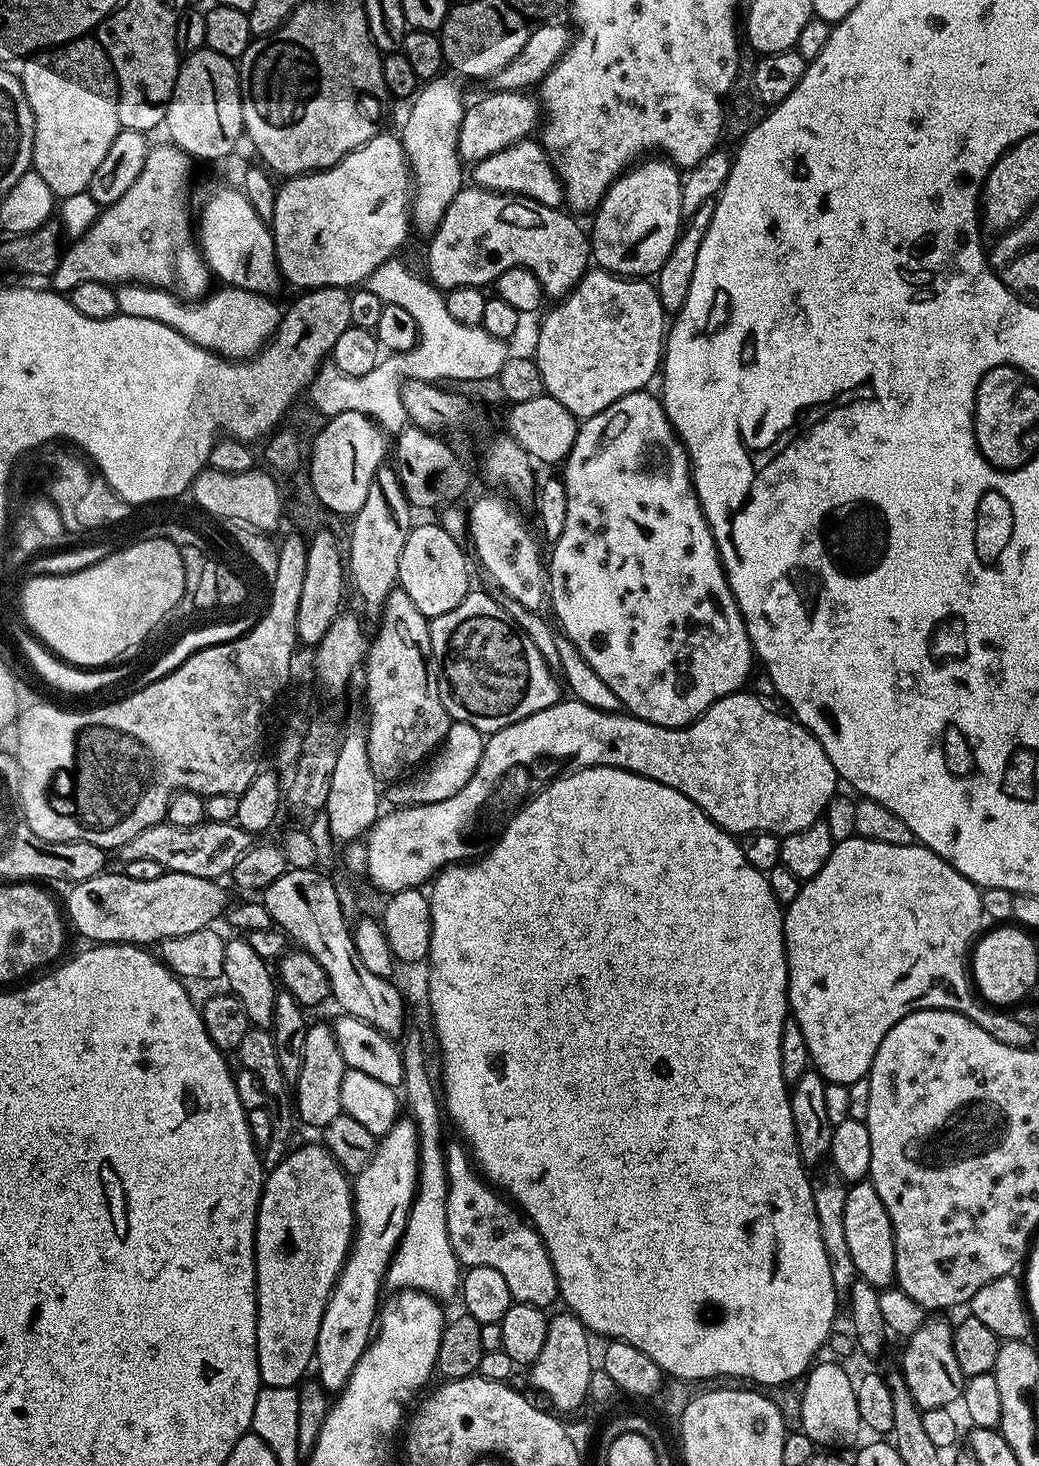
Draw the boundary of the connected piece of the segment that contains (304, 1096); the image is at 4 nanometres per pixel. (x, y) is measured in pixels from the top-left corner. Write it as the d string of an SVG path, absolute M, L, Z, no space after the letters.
M313 1023L306 1034L306 1054L302 1054L302 1070L294 1081L294 1112L304 1124L323 1130L334 1118L341 1116L342 1076L346 1071L338 1042L327 1023Z

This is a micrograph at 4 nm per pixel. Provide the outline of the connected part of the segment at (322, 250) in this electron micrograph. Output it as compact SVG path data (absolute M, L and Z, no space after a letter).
M384 130L377 131L376 136L370 138L370 142L366 142L358 150L346 153L332 168L325 168L318 172L305 172L302 176L285 179L283 183L276 189L274 214L270 221L272 241L276 243L276 261L280 267L281 277L287 283L289 280L294 287L300 288L299 290L315 290L318 288L348 290L353 286L363 285L368 276L374 274L374 270L378 270L378 266L382 266L399 253L396 251L403 246L404 239L407 238L408 232L410 233L410 209L414 191L412 187L412 170L408 167L408 156L404 152L404 143L400 141L399 135L392 133L391 136L390 133L384 132Z

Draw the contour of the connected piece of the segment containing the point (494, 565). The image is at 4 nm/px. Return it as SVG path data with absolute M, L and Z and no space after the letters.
M492 495L496 496L478 497L472 508L467 509L466 536L476 547L476 560L484 567L485 574L501 588L499 591L503 595L514 598L514 602L522 602L527 608L543 609L546 604L546 564L543 559L540 561L541 541L535 531L532 533L528 529L527 522L517 516L511 508L513 505L503 495Z

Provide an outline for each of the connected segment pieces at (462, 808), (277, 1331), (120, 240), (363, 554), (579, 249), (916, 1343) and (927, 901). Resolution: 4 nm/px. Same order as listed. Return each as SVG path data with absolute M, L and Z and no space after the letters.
M748 690L723 696L683 728L663 728L623 711L603 712L586 706L581 700L561 698L554 706L546 706L546 710L538 710L491 733L484 741L481 760L473 777L450 798L388 810L388 813L385 811L366 833L366 876L383 894L420 888L423 880L431 881L441 869L463 857L460 855L468 848L467 836L471 834L480 811L499 788L508 788L509 802L520 806L553 780L560 779L565 773L577 772L579 768L621 768L645 776L686 794L686 798L693 800L726 832L772 832L781 838L817 823L823 817L820 815L827 810L838 785L834 766L811 732L796 723L791 715L775 712L772 706Z
M323 1143L304 1144L297 1152L289 1151L283 1162L267 1173L264 1190L260 1194L260 1209L256 1215L256 1349L258 1350L261 1381L300 1382L305 1379L304 1371L307 1368L309 1371L313 1367L318 1326L322 1326L322 1314L326 1310L328 1299L332 1297L336 1282L340 1279L346 1267L346 1261L354 1247L354 1233L357 1228L358 1213L354 1203L354 1188L350 1183L350 1177L348 1173L340 1169L338 1162L330 1155Z
M171 142L149 147L146 166L138 174L138 182L118 198L118 202L107 205L94 223L75 241L73 248L63 249L58 266L50 277L51 287L61 294L70 294L74 286L82 282L102 282L109 286L122 284L149 284L173 292L189 302L208 295L214 277L208 271L208 263L200 252L197 233L194 231L194 212L188 209L188 179L192 176L193 157Z
M382 466L370 482L366 502L362 510L351 517L352 545L346 548L346 568L350 580L356 583L356 592L364 603L365 617L379 618L384 614L384 604L398 584L398 562L402 558L402 546L410 538L414 527L414 509L406 498L402 482L396 477L395 467Z
M461 187L440 227L429 239L432 241L428 244L427 275L437 288L451 290L462 284L488 286L502 270L522 266L536 275L545 297L563 298L589 271L590 240L585 229L583 232L576 225L575 215L525 196L468 187Z
M928 1318L920 1329L907 1337L904 1348L904 1381L920 1409L946 1408L956 1403L964 1395L966 1378L958 1364L952 1345L953 1325L944 1320Z
M849 834L845 840L837 839L833 843L830 858L826 858L826 866L822 866L822 870L818 870L814 878L801 883L798 898L794 898L794 902L790 902L783 909L784 953L788 959L788 1007L791 1019L796 1020L798 1026L802 1026L802 1034L806 1038L806 1046L812 1059L811 1067L819 1072L828 1084L847 1086L865 1079L872 1068L874 1054L878 1054L878 1046L882 1046L882 1038L886 1038L889 1030L910 1013L919 1012L922 1008L947 1008L949 1012L965 1014L973 1011L971 1008L974 988L970 983L970 968L966 961L970 956L970 945L981 931L980 893L981 889L977 885L919 842L894 846L890 842L874 842L870 838L855 834Z

